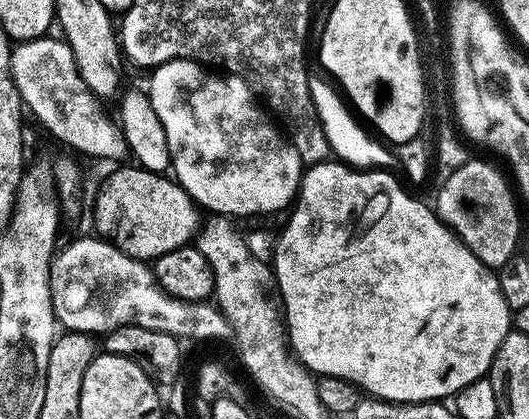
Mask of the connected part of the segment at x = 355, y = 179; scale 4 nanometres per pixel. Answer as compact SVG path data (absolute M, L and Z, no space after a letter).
M340 160L316 162L300 175L295 195L297 207L289 223L277 234L277 247L273 249L271 267L275 290L283 307L285 329L288 331L289 349L296 359L314 375L339 376L355 384L358 390L385 402L439 402L456 396L467 384L486 377L493 366L495 352L503 344L503 336L511 329L511 311L499 288L496 273L477 259L475 252L461 243L460 238L417 198L412 198L388 169L354 168Z

